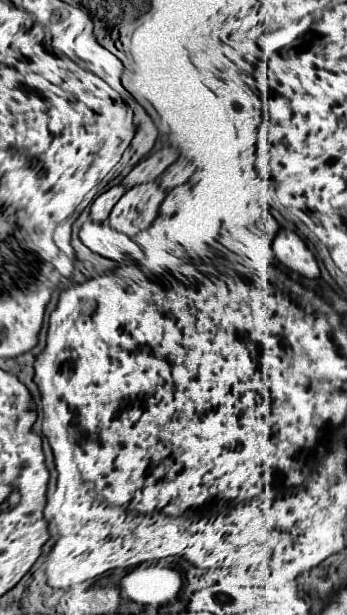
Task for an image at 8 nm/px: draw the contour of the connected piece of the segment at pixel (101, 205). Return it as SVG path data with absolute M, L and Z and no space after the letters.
M123 183L111 187L109 191L105 191L103 195L99 195L93 205L91 205L91 219L93 221L105 221L111 213L111 209L115 207L115 203L123 197L123 193L127 191L127 187Z

